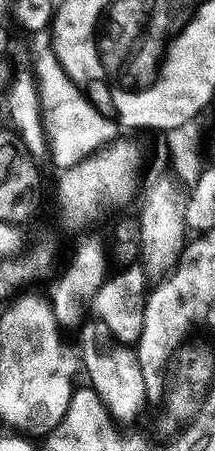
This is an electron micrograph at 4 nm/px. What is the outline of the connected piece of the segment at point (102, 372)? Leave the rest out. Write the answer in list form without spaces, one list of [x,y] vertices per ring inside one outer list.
[[[90,318],[85,321],[80,330],[77,331],[77,337],[82,342],[80,347],[80,364],[84,369],[84,376],[88,379],[89,387],[93,388],[94,393],[104,402],[104,406],[109,410],[110,416],[119,425],[127,426],[142,412],[142,407],[147,407],[146,387],[144,386],[144,374],[140,370],[138,362],[138,353],[131,345],[121,344],[96,318]]]

